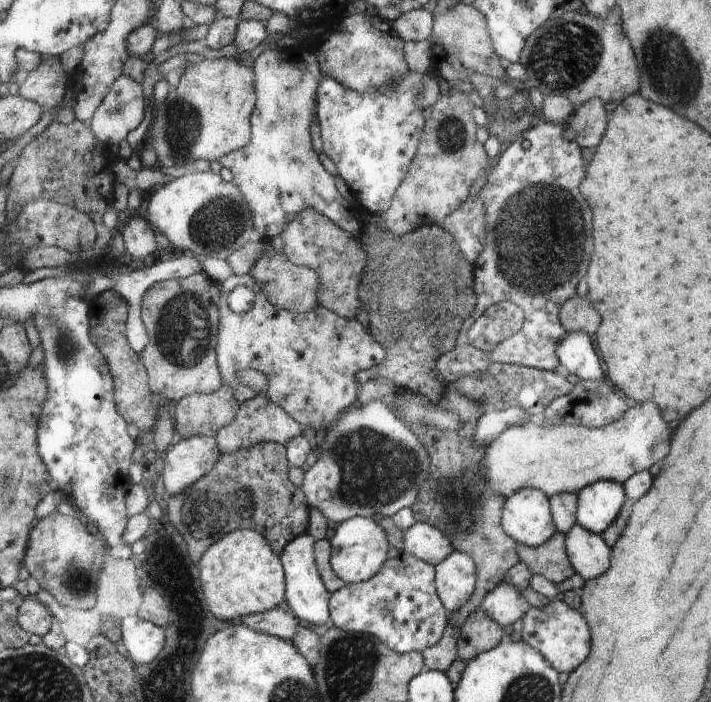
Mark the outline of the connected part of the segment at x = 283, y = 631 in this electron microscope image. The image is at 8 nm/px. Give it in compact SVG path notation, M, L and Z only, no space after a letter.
M286 606L277 607L260 614L250 614L242 620L244 626L276 638L290 641L298 625L297 620Z

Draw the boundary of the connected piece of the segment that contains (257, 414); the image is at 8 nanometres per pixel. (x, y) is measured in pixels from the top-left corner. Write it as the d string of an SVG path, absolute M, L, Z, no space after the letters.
M260 393L254 399L240 402L239 412L236 414L234 421L218 430L215 440L219 452L224 454L233 453L239 449L249 449L250 446L262 442L274 442L286 446L295 437L301 436L303 431L304 428L296 419L293 419L288 412L277 406L276 403L271 402L265 393Z

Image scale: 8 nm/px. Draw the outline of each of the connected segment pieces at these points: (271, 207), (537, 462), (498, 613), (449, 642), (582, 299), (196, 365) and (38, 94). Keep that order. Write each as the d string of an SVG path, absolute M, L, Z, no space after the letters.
M269 49L263 51L250 65L255 72L255 95L257 96L256 110L252 115L252 140L246 147L217 161L232 173L233 182L237 184L245 202L251 208L253 226L264 239L270 241L285 230L290 223L287 218L294 219L307 211L314 210L341 230L357 237L358 220L346 218L348 202L340 196L334 178L324 170L324 166L318 160L318 154L310 144L312 114L317 110L317 88L323 78L314 52L300 50L300 54L294 54L288 49L286 51Z
M640 403L630 408L623 417L610 425L590 429L575 425L559 425L544 427L537 423L537 419L523 426L505 429L490 445L487 446L483 465L487 468L487 479L491 488L508 499L521 489L537 489L552 496L559 493L578 493L586 486L597 481L613 481L624 485L634 474L648 470L656 460L664 460L670 448L670 430L665 420L660 416L656 404Z
M504 581L486 594L479 609L484 610L484 614L500 626L512 625L525 615L520 608L521 595L521 592L518 592L514 586Z
M448 626L441 641L421 653L424 656L427 670L438 670L446 673L450 669L450 666L458 657L456 652L458 636L460 636L460 629L454 628L454 626Z
M588 296L571 297L561 307L560 320L564 324L566 333L582 330L591 336L598 331L598 326L600 326L600 316L590 304Z
M196 272L188 278L169 279L152 284L141 302L141 319L148 332L148 344L142 350L142 360L149 374L150 390L165 400L181 401L188 394L213 394L221 389L222 374L218 370L217 346L220 343L220 285L214 283L206 272Z
M45 56L45 63L22 84L20 95L38 102L47 112L63 102L69 79L58 57Z

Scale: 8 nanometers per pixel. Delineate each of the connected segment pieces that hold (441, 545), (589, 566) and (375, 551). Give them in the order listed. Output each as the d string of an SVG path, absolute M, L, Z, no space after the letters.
M416 522L403 532L403 551L431 566L438 566L454 552L448 536L426 522Z
M576 524L565 535L565 548L575 573L584 581L604 574L610 566L610 552L602 535Z
M356 516L334 528L335 534L328 540L331 545L331 568L344 583L360 583L371 580L386 561L388 540L386 532L372 520L371 516Z

